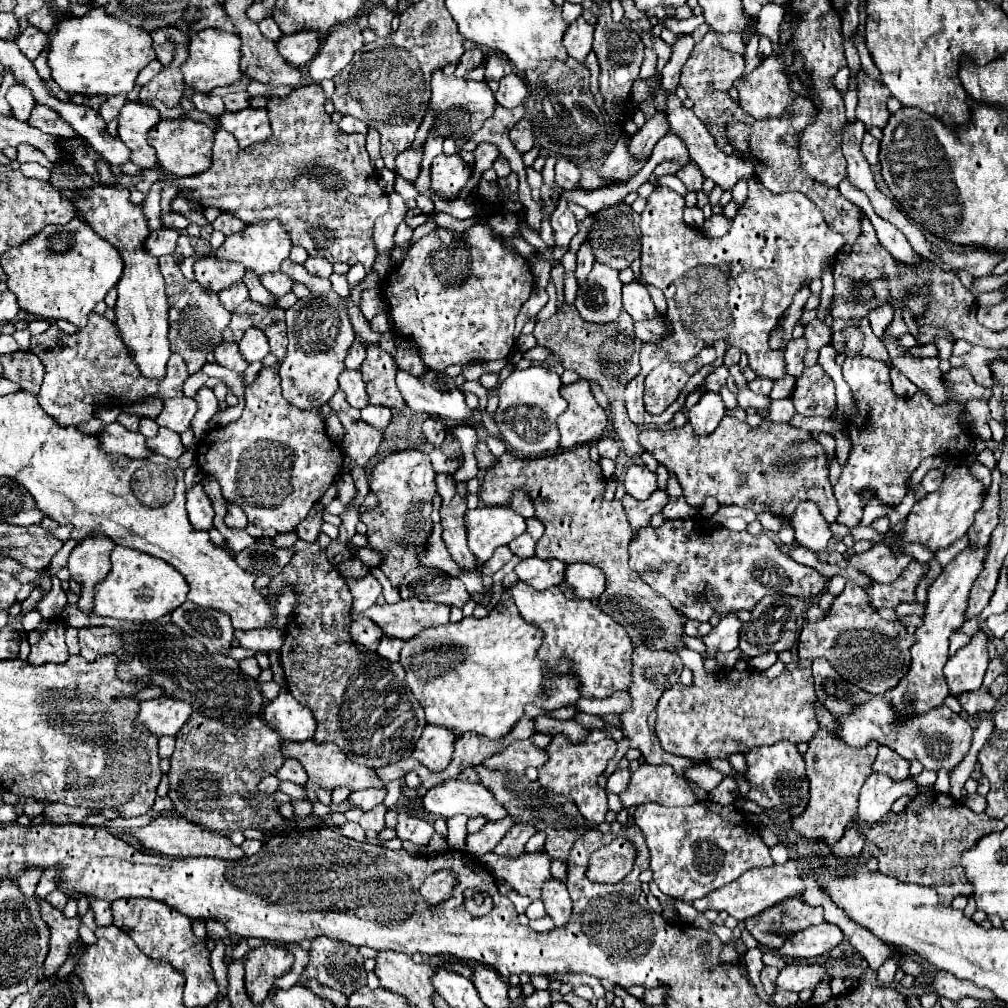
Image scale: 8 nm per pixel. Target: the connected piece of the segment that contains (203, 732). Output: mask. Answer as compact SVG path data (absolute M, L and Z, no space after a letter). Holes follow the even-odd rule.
M195 711L193 719L183 727L181 735L177 735L177 747L171 755L167 797L173 801L173 811L189 823L197 823L209 831L279 829L285 821L277 811L279 801L271 795L261 795L257 789L263 777L273 775L283 765L277 747L279 735L257 715L235 729L221 719L209 719ZM257 803L261 803L259 809Z

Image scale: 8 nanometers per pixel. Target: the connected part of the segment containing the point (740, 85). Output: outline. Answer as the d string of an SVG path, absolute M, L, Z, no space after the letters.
M775 53L761 61L757 69L739 77L733 87L739 91L739 107L753 115L755 119L783 115L797 97L789 89L789 75L783 73L785 63L781 63Z

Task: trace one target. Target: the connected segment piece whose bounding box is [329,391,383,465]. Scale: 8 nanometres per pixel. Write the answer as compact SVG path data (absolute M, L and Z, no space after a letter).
M337 391L331 397L329 405L337 413L337 419L341 421L341 425L345 427L345 439L343 439L345 455L357 465L367 465L367 461L375 456L379 443L383 441L381 435L377 435L377 431L373 431L373 427L369 427L369 425L365 425L365 421L361 421L359 409L349 407L343 391Z

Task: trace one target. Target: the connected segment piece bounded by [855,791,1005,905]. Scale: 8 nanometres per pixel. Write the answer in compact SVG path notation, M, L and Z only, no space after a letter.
M937 791L917 793L901 813L889 811L875 825L863 823L859 817L855 823L859 823L861 833L865 835L865 855L879 859L879 871L883 875L891 875L901 883L937 887L939 901L943 905L951 905L951 901L959 895L973 895L973 887L959 863L961 853L965 849L969 851L991 831L1005 829L1005 823L999 819L989 819L987 813L977 815L969 807Z

